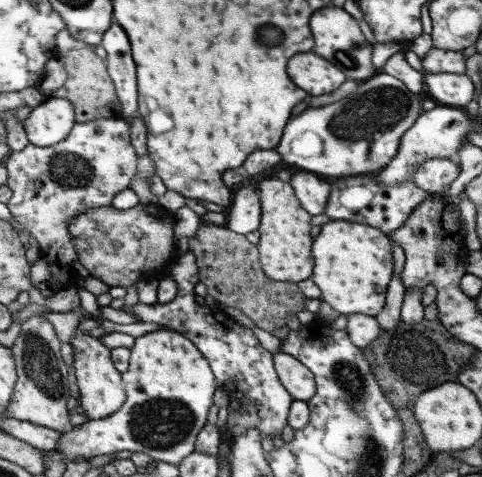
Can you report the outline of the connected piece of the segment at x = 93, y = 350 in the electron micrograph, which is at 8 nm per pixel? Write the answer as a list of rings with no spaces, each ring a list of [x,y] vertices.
[[[77,328],[70,344],[74,351],[74,367],[79,387],[79,401],[89,420],[103,419],[119,411],[125,403],[126,391],[122,373],[114,366],[110,349],[97,338]]]

